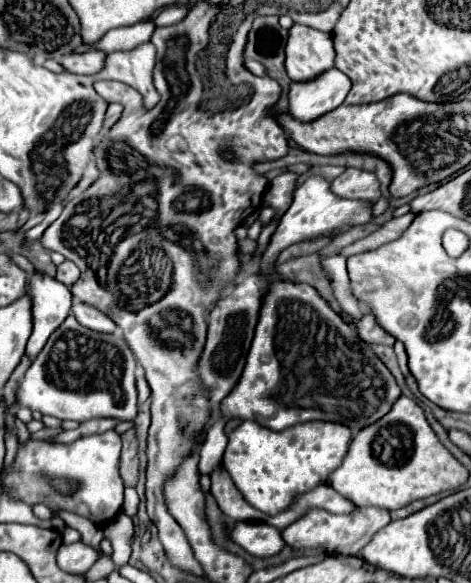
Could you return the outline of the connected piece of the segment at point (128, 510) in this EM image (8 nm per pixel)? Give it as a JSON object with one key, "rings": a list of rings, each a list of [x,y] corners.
{"rings":[[[126,487],[126,491],[124,491],[124,507],[122,507],[122,511],[126,513],[126,515],[136,515],[136,511],[138,511],[138,493],[136,493],[136,489],[134,487]]]}

